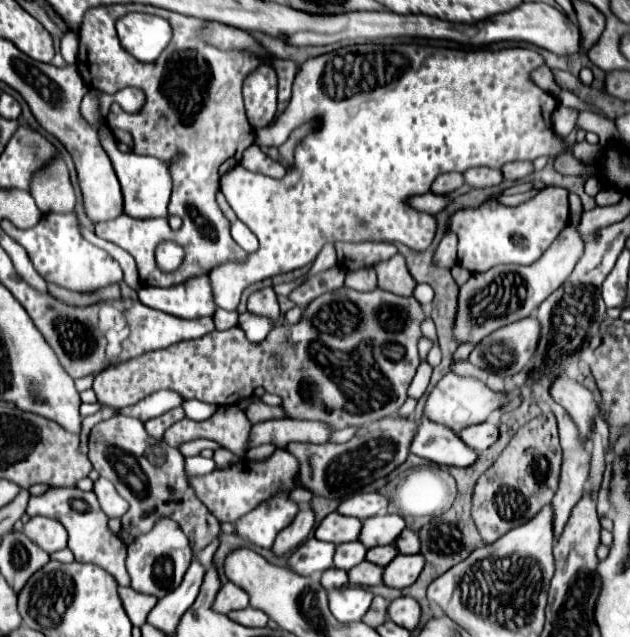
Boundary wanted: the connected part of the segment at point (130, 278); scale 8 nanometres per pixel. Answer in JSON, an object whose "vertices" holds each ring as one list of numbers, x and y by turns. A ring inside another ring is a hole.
{"vertices":[[81,228,81,232,83,232,83,236,91,242,91,244,95,244,95,246,99,246,99,248,103,248,105,252,109,252,119,264,121,264,121,270,123,270,123,280,133,288,133,290,137,290,139,286,141,286,141,282,139,282,139,276,137,276,137,266,135,266,135,260,133,260,133,256,129,254,129,252,125,252,123,248,119,248,117,244,113,244,113,242,107,242,107,240,101,240,101,238,97,238,91,230,87,230,87,228]]}

